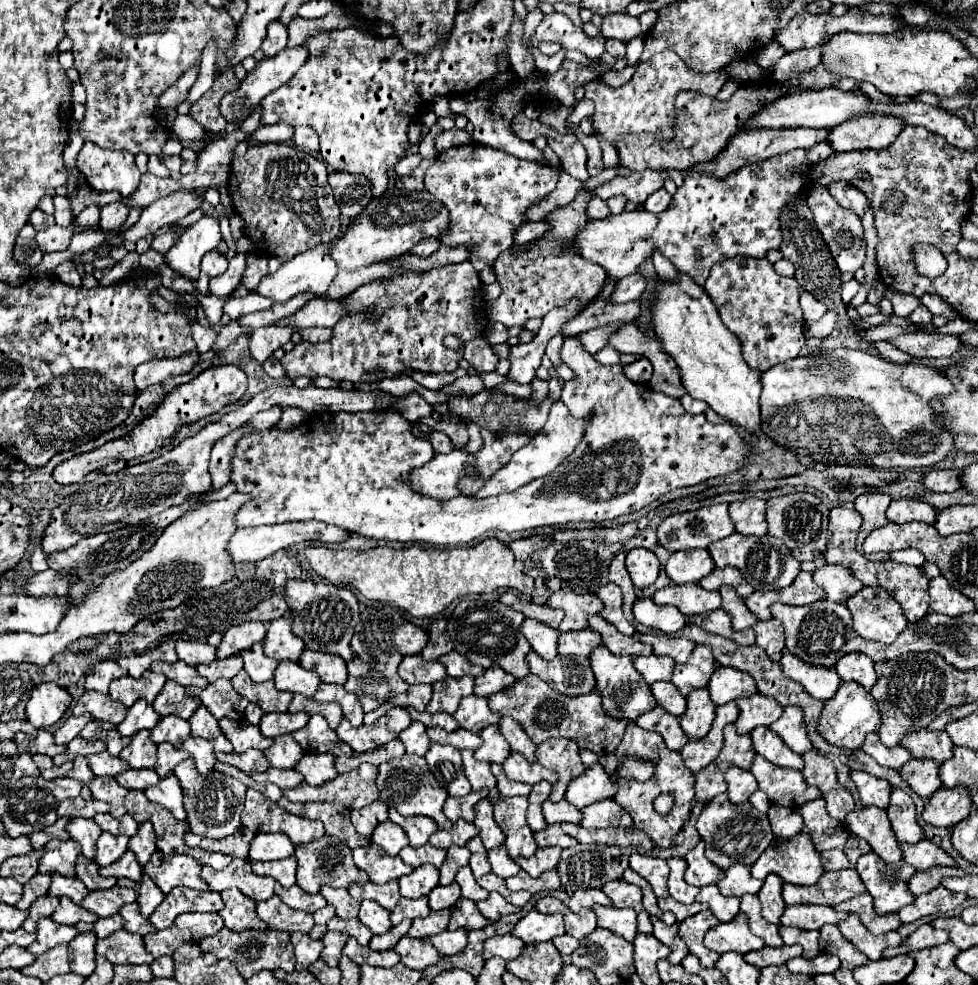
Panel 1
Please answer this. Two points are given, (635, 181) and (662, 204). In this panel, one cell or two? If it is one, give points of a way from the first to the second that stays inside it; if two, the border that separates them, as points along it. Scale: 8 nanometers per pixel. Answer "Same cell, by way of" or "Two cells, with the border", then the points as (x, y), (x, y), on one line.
Two cells, with the border (643, 205), (646, 201), (646, 198), (648, 198), (648, 196), (652, 194), (652, 192), (656, 192), (656, 190), (659, 190), (663, 187)

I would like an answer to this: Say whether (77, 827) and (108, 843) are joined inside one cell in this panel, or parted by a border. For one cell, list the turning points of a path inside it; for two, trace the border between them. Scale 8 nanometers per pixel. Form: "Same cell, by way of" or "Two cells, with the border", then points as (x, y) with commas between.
Two cells, with the border (95, 861), (97, 852), (97, 841), (98, 838), (100, 838), (100, 836), (102, 835), (103, 831)

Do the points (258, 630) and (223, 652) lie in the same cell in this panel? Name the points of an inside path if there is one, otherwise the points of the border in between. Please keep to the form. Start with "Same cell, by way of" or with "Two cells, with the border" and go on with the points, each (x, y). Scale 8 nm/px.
Same cell, by way of (241, 641)

